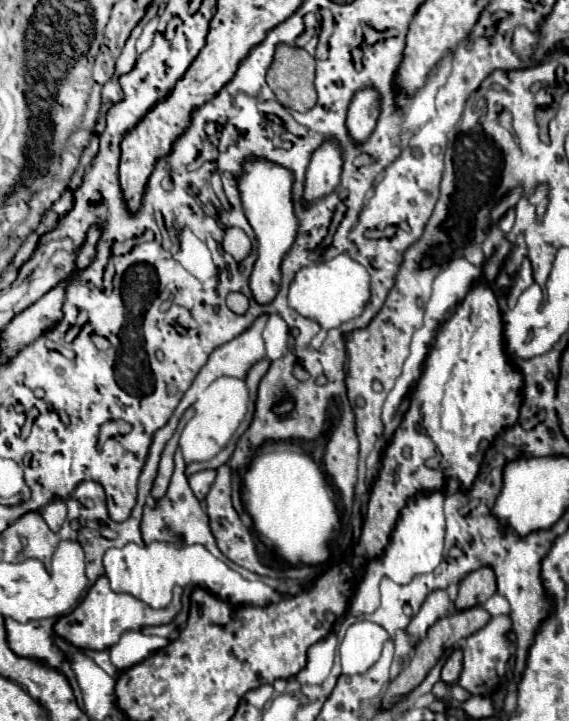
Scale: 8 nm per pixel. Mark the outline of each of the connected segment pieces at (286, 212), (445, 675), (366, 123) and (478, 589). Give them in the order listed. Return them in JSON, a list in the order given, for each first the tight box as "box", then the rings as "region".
[{"box":[237,156,299,304],"region":[[[249,156],[243,162],[237,188],[243,212],[257,238],[257,262],[251,272],[251,292],[257,302],[267,304],[275,298],[281,286],[281,260],[293,246],[299,228],[299,220],[293,208],[293,172],[289,172],[289,168],[281,168],[281,164],[273,164],[271,160]]]},{"box":[441,648,463,684],"region":[[[455,648],[455,650],[451,652],[451,656],[447,658],[447,662],[443,664],[441,680],[447,682],[447,684],[457,682],[459,674],[461,674],[461,668],[463,668],[463,650],[461,650],[461,648]]]},{"box":[347,88,381,142],"region":[[[363,88],[351,100],[347,114],[347,128],[355,142],[363,142],[375,128],[375,122],[381,112],[381,100],[375,88]]]},{"box":[455,566,497,608],"region":[[[481,566],[479,570],[469,572],[459,586],[459,594],[455,600],[455,608],[471,608],[477,604],[485,604],[497,592],[495,572],[489,566]]]}]

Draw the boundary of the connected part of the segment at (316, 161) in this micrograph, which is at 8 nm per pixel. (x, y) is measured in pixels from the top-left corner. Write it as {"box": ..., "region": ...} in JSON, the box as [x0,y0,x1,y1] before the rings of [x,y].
{"box":[305,140,343,202],"region":[[[329,140],[313,152],[305,180],[305,202],[313,202],[321,196],[327,196],[337,188],[341,180],[341,164],[343,152],[341,144],[337,142]]]}

